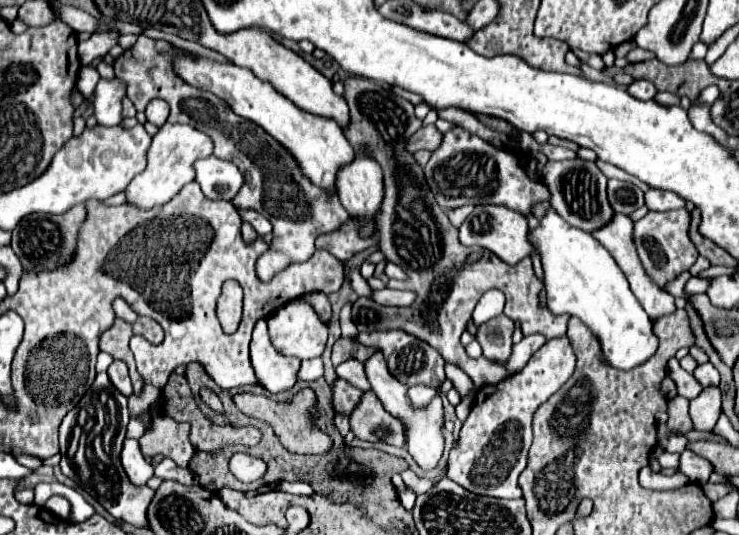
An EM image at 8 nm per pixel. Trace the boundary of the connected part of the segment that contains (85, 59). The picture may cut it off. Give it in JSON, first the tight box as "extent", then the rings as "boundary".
{"extent":[78,29,120,65],"boundary":[[[110,29],[110,31],[94,31],[90,39],[80,41],[78,57],[82,57],[82,65],[88,65],[96,57],[106,55],[114,45],[118,45],[118,37],[120,37],[120,31]]]}

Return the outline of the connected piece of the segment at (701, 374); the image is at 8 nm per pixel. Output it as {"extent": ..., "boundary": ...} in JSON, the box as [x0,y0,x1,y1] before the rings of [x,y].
{"extent":[694,361,720,385],"boundary":[[[708,361],[708,363],[702,363],[694,369],[694,377],[702,383],[702,385],[714,385],[720,381],[720,375],[716,371],[716,367]]]}

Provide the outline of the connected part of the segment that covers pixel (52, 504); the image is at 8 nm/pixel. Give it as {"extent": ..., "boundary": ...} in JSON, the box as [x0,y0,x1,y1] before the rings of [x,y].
{"extent":[46,495,70,519],"boundary":[[[62,495],[50,497],[46,501],[46,509],[50,509],[60,519],[68,519],[68,515],[70,515],[70,503],[68,503],[68,499],[62,499]]]}

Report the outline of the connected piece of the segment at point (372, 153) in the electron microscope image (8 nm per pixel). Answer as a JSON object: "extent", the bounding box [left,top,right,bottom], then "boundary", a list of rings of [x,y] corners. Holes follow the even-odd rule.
{"extent":[344,77,570,389],"boundary":[[[348,77],[344,81],[344,99],[350,107],[350,127],[344,131],[346,139],[354,147],[356,155],[362,153],[364,157],[372,157],[384,173],[384,201],[382,217],[378,221],[380,251],[388,261],[410,273],[410,283],[400,283],[400,289],[416,293],[410,307],[382,307],[368,297],[360,297],[352,305],[352,321],[358,331],[402,329],[414,337],[420,337],[438,349],[448,363],[458,365],[466,375],[470,375],[476,389],[508,377],[502,365],[484,357],[468,357],[460,343],[460,335],[466,330],[478,299],[488,289],[504,291],[506,315],[520,321],[524,335],[542,333],[548,339],[566,335],[566,323],[570,317],[554,317],[548,309],[540,309],[538,305],[542,283],[532,271],[530,257],[522,259],[518,265],[508,265],[488,249],[454,245],[454,241],[460,241],[458,229],[450,223],[446,211],[430,199],[424,169],[406,149],[408,137],[422,127],[422,121],[414,115],[414,105],[364,77]],[[450,229],[454,229],[454,237],[450,237]]]}

